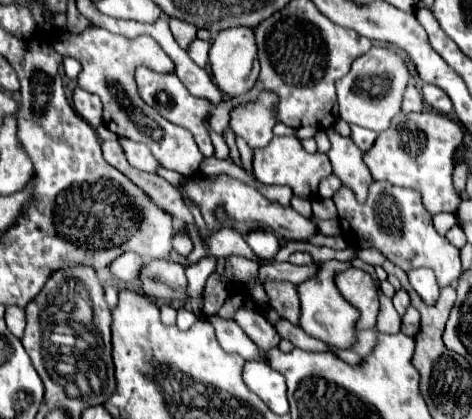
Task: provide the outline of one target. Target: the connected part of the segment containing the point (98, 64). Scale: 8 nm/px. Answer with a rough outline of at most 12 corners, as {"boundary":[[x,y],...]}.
{"boundary":[[90,26],[56,34],[100,96],[110,132],[146,144],[160,166],[192,176],[192,134],[138,96],[134,70],[174,72],[154,38]]}

